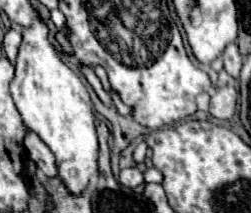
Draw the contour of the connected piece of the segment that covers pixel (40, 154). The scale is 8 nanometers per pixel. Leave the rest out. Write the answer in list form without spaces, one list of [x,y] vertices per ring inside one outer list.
[[[29,132],[25,138],[25,150],[29,160],[33,160],[37,164],[37,168],[49,178],[55,180],[57,178],[57,160],[53,158],[53,152],[45,146],[45,142],[41,142],[41,138],[37,138],[37,134]]]

